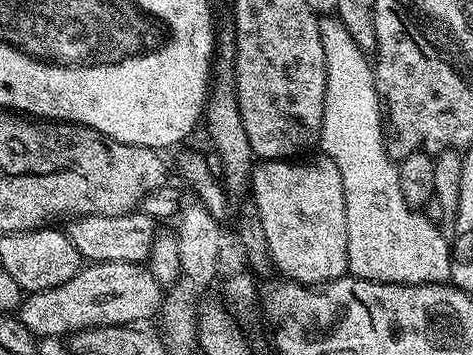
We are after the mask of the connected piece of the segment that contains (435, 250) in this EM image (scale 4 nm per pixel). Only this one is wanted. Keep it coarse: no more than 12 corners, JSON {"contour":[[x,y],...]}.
{"contour":[[319,18],[318,145],[341,172],[347,268],[422,286],[449,238],[405,204],[368,55]]}

